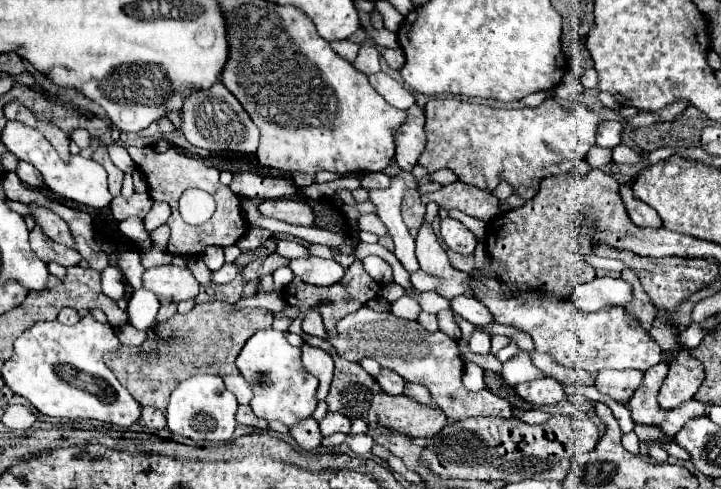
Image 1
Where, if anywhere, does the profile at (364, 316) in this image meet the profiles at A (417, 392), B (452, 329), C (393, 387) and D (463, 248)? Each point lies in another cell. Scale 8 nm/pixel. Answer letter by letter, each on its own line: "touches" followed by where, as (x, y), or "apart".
A: touches (424, 387)
B: touches (446, 334)
C: touches (396, 373)
D: apart

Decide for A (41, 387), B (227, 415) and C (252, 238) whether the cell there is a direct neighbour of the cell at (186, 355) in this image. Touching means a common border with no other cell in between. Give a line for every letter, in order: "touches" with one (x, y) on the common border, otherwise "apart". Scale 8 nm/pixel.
A: touches (118, 379)
B: touches (185, 379)
C: apart

